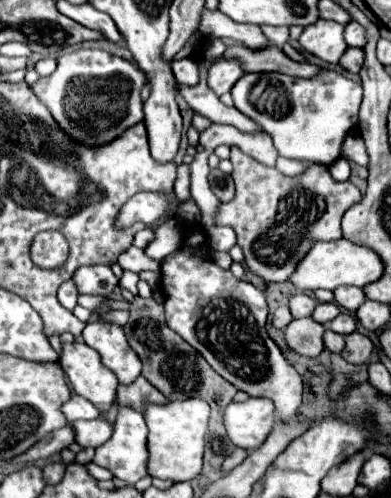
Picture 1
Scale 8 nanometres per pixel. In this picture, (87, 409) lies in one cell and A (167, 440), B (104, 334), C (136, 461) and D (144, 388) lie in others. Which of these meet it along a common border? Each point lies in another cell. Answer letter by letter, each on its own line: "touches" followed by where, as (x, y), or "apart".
A: apart
B: apart
C: apart
D: apart

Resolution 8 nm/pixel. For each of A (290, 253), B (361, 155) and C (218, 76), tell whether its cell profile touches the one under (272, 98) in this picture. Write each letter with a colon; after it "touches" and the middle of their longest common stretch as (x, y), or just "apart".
A: touches (317, 163)
B: touches (344, 139)
C: touches (236, 81)

